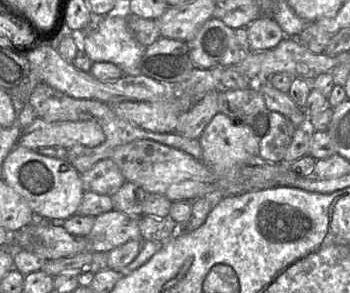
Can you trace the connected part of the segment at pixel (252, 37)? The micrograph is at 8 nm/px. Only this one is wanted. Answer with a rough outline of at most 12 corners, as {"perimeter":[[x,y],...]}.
{"perimeter":[[260,16],[246,27],[250,49],[262,52],[285,37],[280,25]]}

